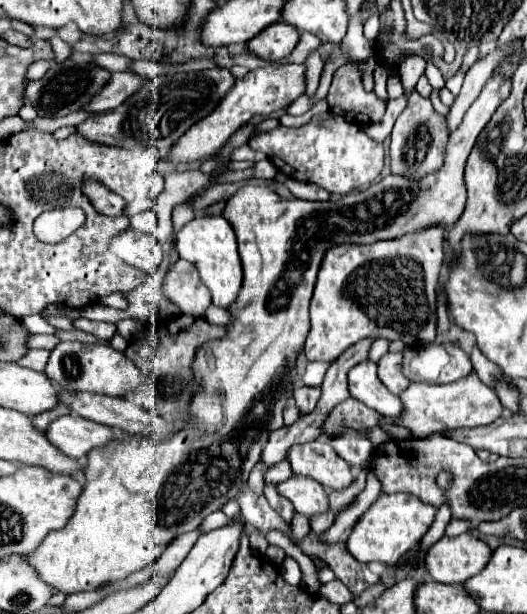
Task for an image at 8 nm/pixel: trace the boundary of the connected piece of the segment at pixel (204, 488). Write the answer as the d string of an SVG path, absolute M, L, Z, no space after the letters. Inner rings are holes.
M492 77L484 85L480 97L472 103L458 131L454 131L454 137L448 141L442 171L428 175L426 179L410 181L400 175L388 175L380 183L370 185L366 191L354 191L324 203L282 199L270 187L246 185L226 201L222 215L236 231L244 281L238 299L228 307L232 319L226 325L226 335L206 341L196 349L190 369L198 389L188 407L190 423L182 423L176 433L162 441L156 441L150 435L124 433L124 437L118 437L102 447L94 447L88 453L86 483L76 499L74 515L64 529L50 531L34 553L28 555L30 563L38 569L46 583L50 583L56 591L70 595L74 591L98 589L104 583L124 579L130 573L154 563L172 539L194 531L210 513L218 511L242 491L250 471L260 461L260 453L272 431L284 427L282 411L300 379L298 367L304 339L310 329L308 305L324 251L336 243L374 243L380 239L398 239L410 231L430 225L454 225L466 205L466 159L480 131L486 127L508 93L508 79Z

